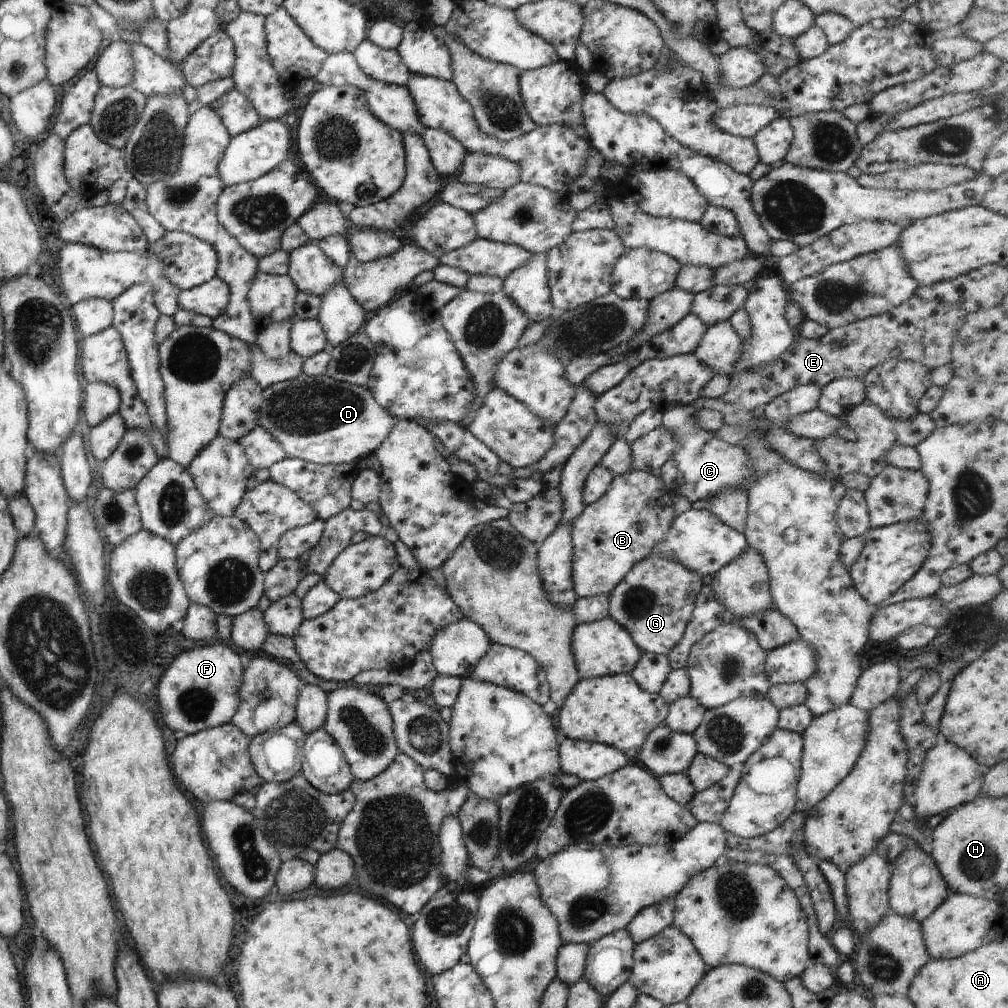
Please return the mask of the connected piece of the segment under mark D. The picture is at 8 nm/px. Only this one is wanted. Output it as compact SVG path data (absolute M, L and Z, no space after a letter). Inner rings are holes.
M301 373L297 378L288 380L287 382L281 381L273 383L271 386L262 389L261 402L259 408L259 426L263 427L277 442L281 445L281 448L285 451L287 458L289 459L303 459L304 461L315 463L318 465L330 465L330 464L345 464L352 463L357 458L365 457L367 454L371 454L374 450L385 440L391 427L398 421L393 415L390 415L381 405L376 403L373 395L365 388L358 387L346 382L339 382L333 380L327 375L319 375L316 377L310 377Z

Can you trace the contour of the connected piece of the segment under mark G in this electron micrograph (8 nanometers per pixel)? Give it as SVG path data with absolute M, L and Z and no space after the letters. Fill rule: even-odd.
M647 556L607 595L608 617L629 633L640 650L666 656L681 638L701 587L701 578L694 572L663 557Z

